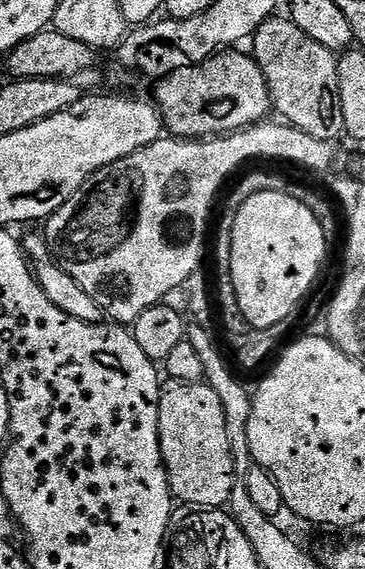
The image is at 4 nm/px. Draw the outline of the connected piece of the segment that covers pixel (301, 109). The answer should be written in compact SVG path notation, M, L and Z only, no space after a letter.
M271 18L266 20L260 27L254 31L252 37L252 45L254 44L254 49L252 49L252 55L255 62L260 66L260 70L264 74L264 78L268 82L268 90L270 91L270 101L272 103L272 108L275 113L279 112L281 119L285 123L299 128L304 134L308 134L312 138L317 140L328 140L331 142L337 141L337 136L340 137L345 133L346 127L344 126L344 110L342 109L342 103L340 102L340 78L338 77L338 56L335 53L328 51L324 46L320 46L320 42L316 42L316 38L308 38L308 34L304 34L304 30L300 30L300 26L296 26L294 21L289 18L283 18L283 20L278 20L279 18Z

